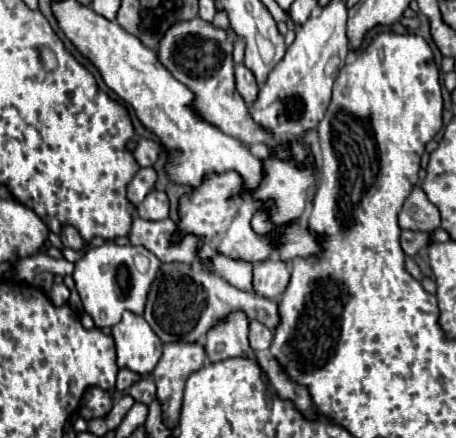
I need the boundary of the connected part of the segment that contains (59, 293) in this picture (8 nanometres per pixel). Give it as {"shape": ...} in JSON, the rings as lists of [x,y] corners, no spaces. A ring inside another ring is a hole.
{"shape":[[[54,284],[54,286],[52,286],[50,300],[52,300],[56,306],[66,304],[66,302],[68,302],[68,296],[70,296],[70,290],[68,290],[64,284]]]}

